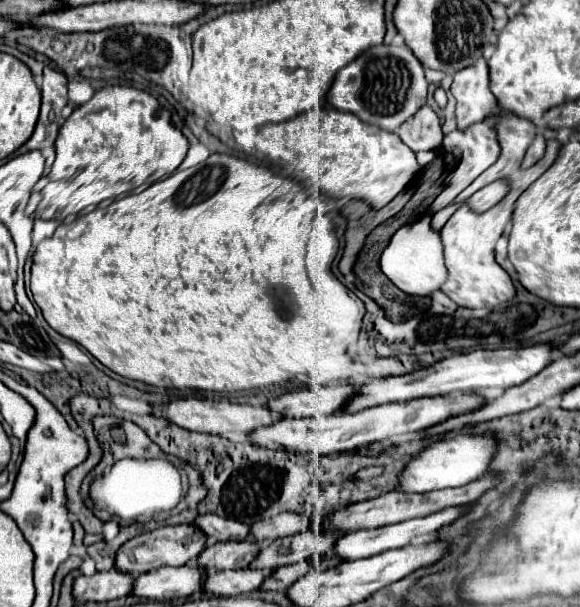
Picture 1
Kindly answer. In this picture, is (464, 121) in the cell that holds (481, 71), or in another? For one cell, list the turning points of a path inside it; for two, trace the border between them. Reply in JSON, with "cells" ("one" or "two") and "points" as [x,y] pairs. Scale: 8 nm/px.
{"cells":"one","points":[[479,94],[467,119]]}

